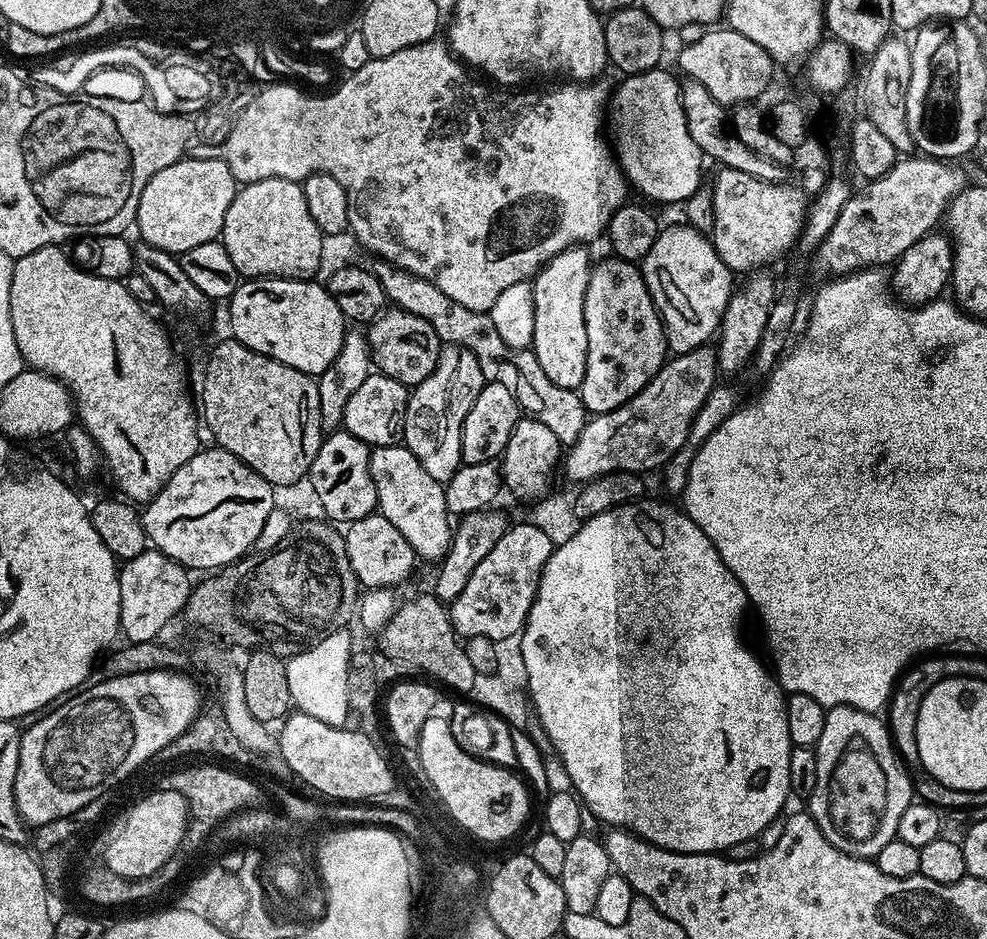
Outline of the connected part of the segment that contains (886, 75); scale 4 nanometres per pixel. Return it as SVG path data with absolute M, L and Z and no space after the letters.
M889 38L882 42L877 52L871 53L868 69L864 72L864 112L863 115L894 146L897 154L913 151L912 135L906 122L906 90L910 86L910 62L912 49L909 41Z

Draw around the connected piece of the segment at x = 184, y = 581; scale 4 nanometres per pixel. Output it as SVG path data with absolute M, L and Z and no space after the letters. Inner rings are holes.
M149 550L138 554L138 558L123 561L120 573L120 631L123 639L129 644L141 644L150 642L159 637L159 632L171 622L175 616L179 617L188 604L188 596L194 587L189 569L174 562L166 554Z

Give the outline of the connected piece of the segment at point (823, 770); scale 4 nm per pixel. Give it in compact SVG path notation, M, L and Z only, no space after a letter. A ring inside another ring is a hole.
M834 706L826 711L826 726L822 726L822 738L818 738L815 750L818 782L814 782L812 795L807 797L807 811L811 812L814 822L818 822L818 830L822 830L838 850L851 856L874 858L886 842L896 839L898 821L902 814L906 814L906 806L914 802L914 780L904 773L905 765L894 747L889 725L877 713L863 712L850 706Z

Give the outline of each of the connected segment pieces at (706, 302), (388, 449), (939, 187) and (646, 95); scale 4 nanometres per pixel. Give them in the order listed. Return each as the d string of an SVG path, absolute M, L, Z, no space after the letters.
M677 222L673 228L665 227L658 234L654 246L650 246L650 254L642 262L644 281L656 304L656 311L664 321L664 339L669 353L679 354L692 352L696 348L705 347L708 339L715 337L720 330L720 320L734 291L734 274L718 258L716 248L705 233L694 230L690 225Z
M403 443L372 448L368 453L368 461L370 462L370 478L374 478L376 487L379 515L384 516L386 522L398 526L402 538L406 538L406 542L410 542L410 546L416 551L417 557L421 561L439 562L443 560L449 548L452 547L452 533L454 531L454 524L448 515L446 506L444 485L438 483L434 478L430 478L430 474L426 474L426 466L422 466L422 462L418 462L418 458L414 458L412 451L404 447Z
M912 154L907 158L897 159L896 164L885 176L877 180L869 180L863 186L853 191L852 197L842 206L842 214L838 214L838 222L830 229L830 234L818 245L810 257L812 268L820 278L835 278L848 276L851 272L865 270L880 270L888 264L895 265L914 242L918 242L923 236L929 235L936 223L941 223L942 217L948 209L948 203L959 194L969 183L968 176L957 165L935 158L929 158L923 154Z
M657 66L649 72L625 75L621 79L624 81L614 88L610 96L610 128L612 124L613 130L616 131L614 151L629 185L660 204L680 206L702 186L700 175L704 172L706 157L702 150L698 150L694 138L690 138L690 130L686 126L684 100L680 97L681 81L675 80L670 73L663 72L662 69L663 67Z

